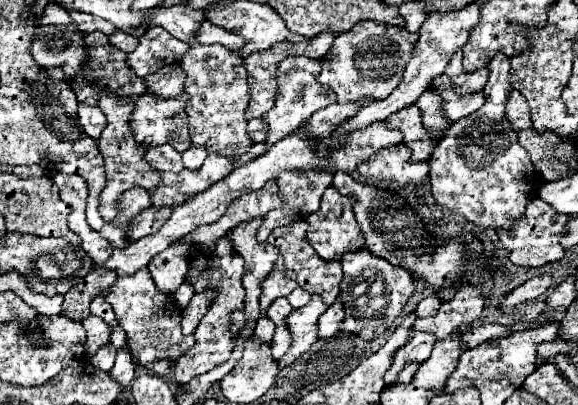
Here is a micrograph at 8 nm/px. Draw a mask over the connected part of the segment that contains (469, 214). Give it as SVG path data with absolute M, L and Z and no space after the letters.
M503 52L489 62L489 82L485 86L485 104L467 118L457 120L445 138L433 150L431 194L439 204L451 206L469 224L479 228L511 228L525 216L529 188L533 180L533 164L525 148L517 142L515 130L505 118L505 102L509 86L511 58Z

